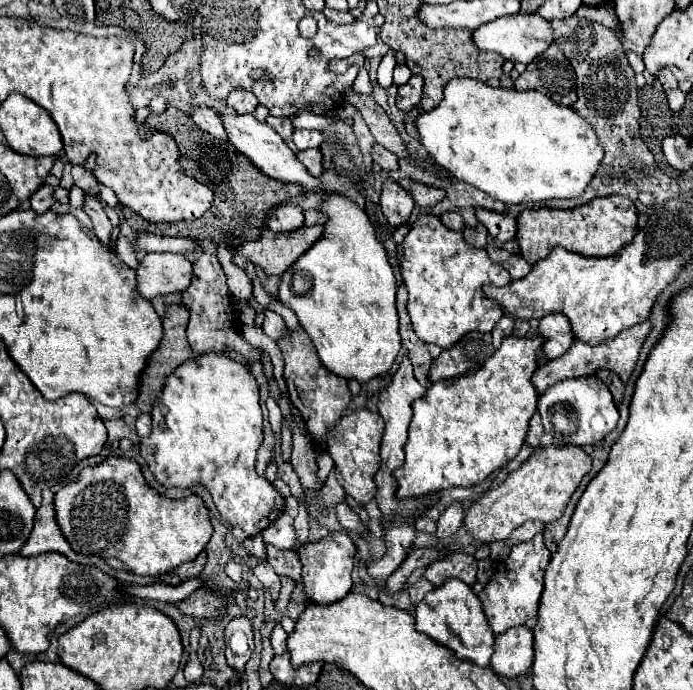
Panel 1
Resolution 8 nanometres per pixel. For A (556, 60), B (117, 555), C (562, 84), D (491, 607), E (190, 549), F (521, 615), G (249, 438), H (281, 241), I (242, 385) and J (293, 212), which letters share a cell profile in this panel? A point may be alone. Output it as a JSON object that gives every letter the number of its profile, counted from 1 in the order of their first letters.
{"A":1,"B":2,"C":1,"D":3,"E":2,"F":3,"G":4,"H":5,"I":4,"J":6}

